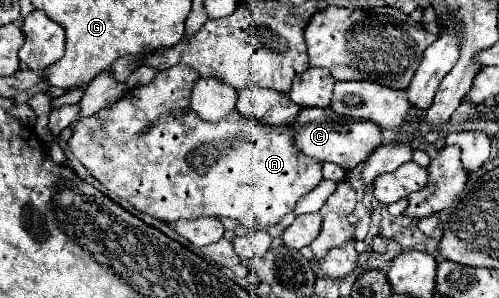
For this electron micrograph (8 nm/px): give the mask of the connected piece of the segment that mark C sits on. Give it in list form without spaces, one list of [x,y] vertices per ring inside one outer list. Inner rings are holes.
[[[306,107],[300,111],[294,123],[294,133],[296,133],[296,145],[300,151],[304,151],[308,157],[316,161],[330,161],[336,163],[344,169],[354,169],[358,163],[366,161],[368,155],[382,143],[382,129],[376,127],[372,121],[356,121],[348,119],[342,115],[336,115],[326,109],[316,109],[316,107]]]

